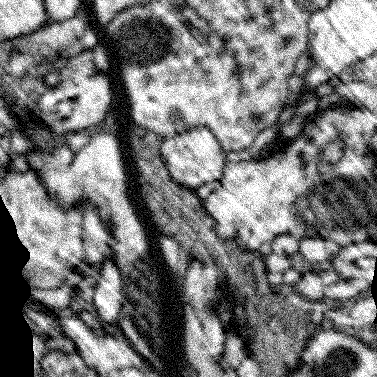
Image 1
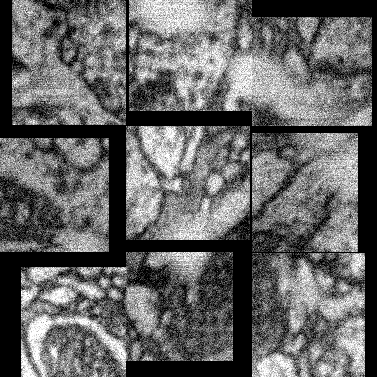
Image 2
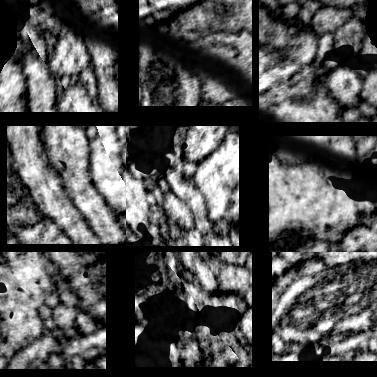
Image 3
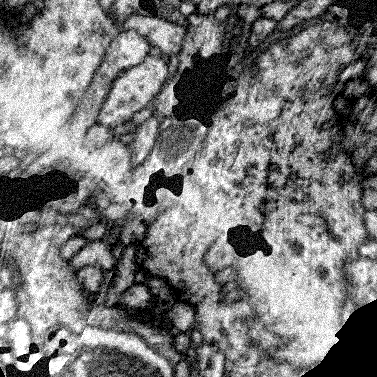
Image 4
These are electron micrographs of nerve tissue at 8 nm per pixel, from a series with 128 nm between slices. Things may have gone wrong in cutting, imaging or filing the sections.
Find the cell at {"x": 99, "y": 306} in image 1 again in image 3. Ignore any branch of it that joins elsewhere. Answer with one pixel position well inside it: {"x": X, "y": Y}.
{"x": 64, "y": 315}

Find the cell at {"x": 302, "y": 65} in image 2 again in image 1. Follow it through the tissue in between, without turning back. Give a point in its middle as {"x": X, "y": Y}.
{"x": 77, "y": 103}

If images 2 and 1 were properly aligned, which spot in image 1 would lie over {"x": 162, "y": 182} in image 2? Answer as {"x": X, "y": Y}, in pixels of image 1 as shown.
{"x": 195, "y": 202}

